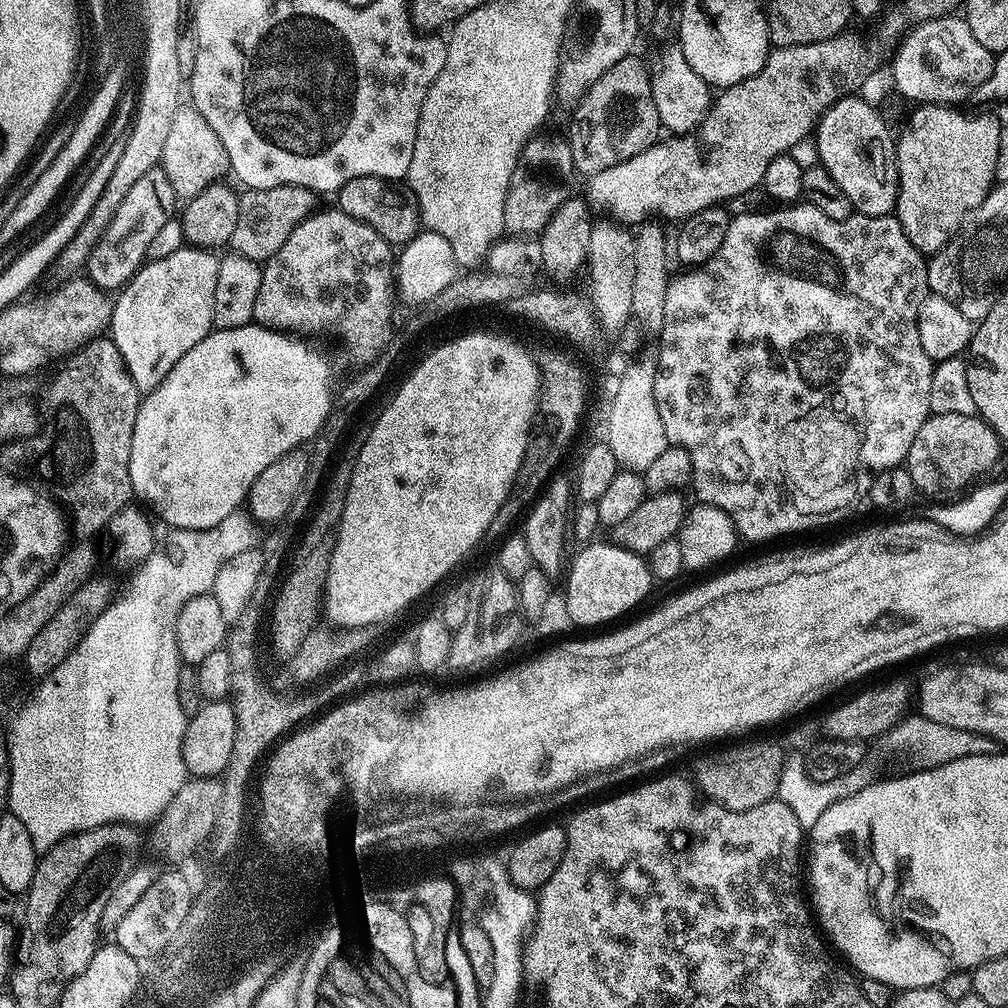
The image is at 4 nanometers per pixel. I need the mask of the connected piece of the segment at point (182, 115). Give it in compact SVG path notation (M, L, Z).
M181 106L174 116L174 122L171 123L170 134L167 135L166 146L163 147L160 164L164 169L166 178L170 178L170 186L174 194L181 201L187 202L193 200L206 186L223 181L229 175L228 155L222 146L222 138L214 134L214 126L202 118L202 114L196 108L191 106Z

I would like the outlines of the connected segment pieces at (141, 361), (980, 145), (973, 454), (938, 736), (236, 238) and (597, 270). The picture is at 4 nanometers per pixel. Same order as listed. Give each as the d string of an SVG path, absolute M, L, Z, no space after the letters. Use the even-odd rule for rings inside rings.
M185 246L166 258L141 264L119 289L112 306L110 339L116 343L124 365L141 393L149 394L174 370L174 366L202 338L213 331L214 290L218 286L220 256L215 251Z
M921 103L912 109L908 125L895 137L898 192L894 215L912 245L921 254L931 254L948 244L960 224L986 199L997 183L1000 121L992 114L967 116L959 112L959 107L946 104Z
M954 413L932 414L929 415L926 422L922 422L922 430L918 430L918 434L914 434L914 442L910 442L906 467L915 487L920 492L940 492L943 488L962 488L961 490L964 490L973 483L971 480L975 476L982 475L999 458L1000 448L1002 448L1002 442L996 437L996 432L979 416Z
M919 714L905 715L889 732L879 737L876 746L876 752L882 759L888 760L891 756L897 756L898 759L912 764L908 766L916 770L937 768L967 756L998 756L1002 752L1001 745L988 736L970 730L958 730L954 726L942 726Z
M274 186L273 188L250 188L240 196L238 223L230 245L231 251L242 258L263 262L282 250L282 242L290 238L290 230L312 215L317 207L317 193L300 186Z
M597 219L590 230L590 250L586 257L586 272L592 275L591 295L595 297L596 314L599 323L605 333L616 334L626 326L629 319L633 317L631 310L631 299L633 297L634 285L634 246L635 235L631 227L625 226L619 219L612 220ZM603 292L622 292L622 296L600 296Z

